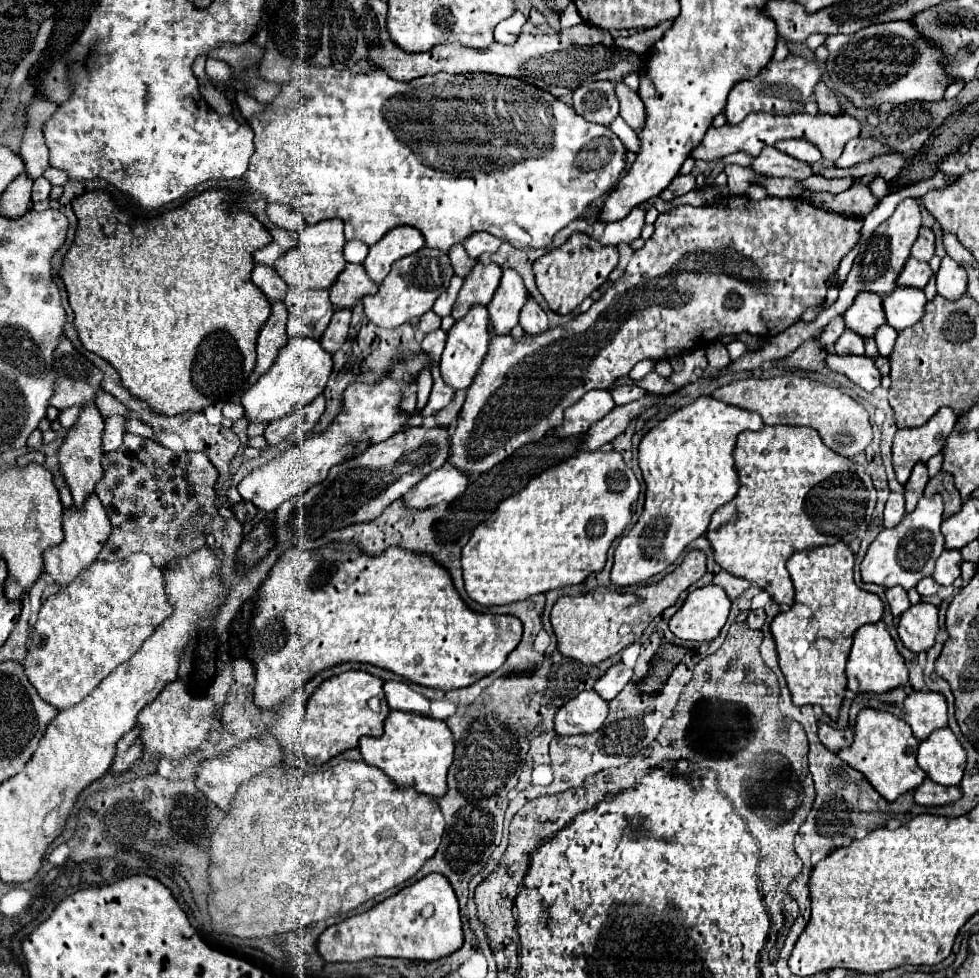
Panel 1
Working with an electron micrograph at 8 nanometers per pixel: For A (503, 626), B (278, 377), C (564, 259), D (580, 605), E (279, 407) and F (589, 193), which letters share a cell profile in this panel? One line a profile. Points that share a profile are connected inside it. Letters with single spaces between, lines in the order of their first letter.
A
B E
C
D
F

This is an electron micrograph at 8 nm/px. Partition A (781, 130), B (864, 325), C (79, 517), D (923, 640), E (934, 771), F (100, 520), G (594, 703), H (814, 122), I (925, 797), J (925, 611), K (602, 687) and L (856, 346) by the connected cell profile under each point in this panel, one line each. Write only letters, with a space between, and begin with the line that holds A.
A H
B
C F
D J
E
G
I
K
L

